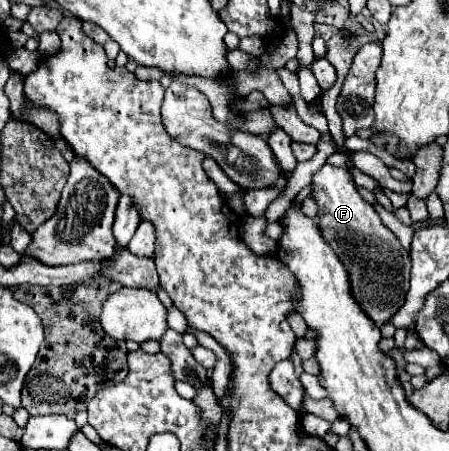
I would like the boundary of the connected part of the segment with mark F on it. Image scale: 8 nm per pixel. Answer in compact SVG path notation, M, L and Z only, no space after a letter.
M325 163L311 177L311 197L317 203L317 225L323 239L327 239L331 249L347 267L355 301L365 315L381 327L405 303L411 269L409 253L401 247L393 231L381 223L377 211L359 195L347 167L333 167Z

